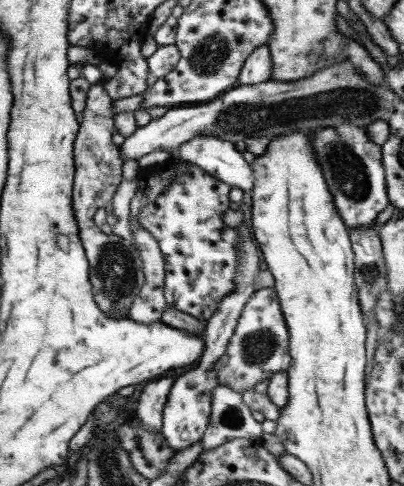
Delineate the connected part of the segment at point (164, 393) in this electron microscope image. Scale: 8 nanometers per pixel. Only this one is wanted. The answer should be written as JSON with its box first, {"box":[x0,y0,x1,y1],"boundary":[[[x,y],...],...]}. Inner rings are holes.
{"box":[134,377,177,433],"boundary":[[[164,377],[144,386],[134,414],[147,431],[151,433],[163,431],[164,411],[176,380],[177,378]]]}

